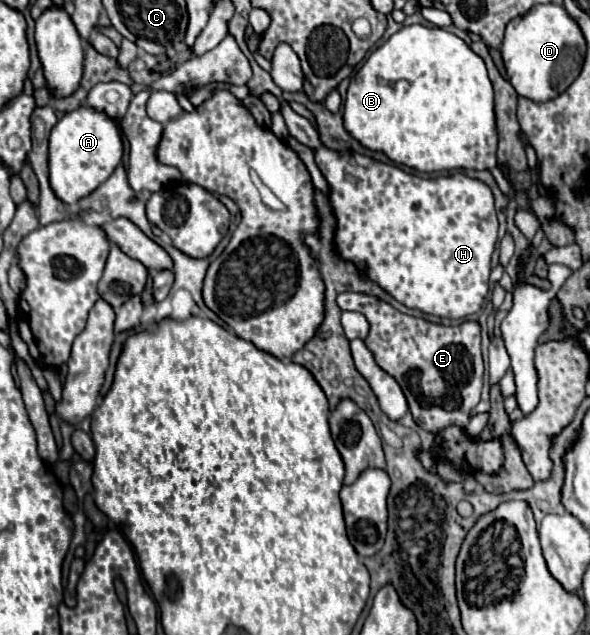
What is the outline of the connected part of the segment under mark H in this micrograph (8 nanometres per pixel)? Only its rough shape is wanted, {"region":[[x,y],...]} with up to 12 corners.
{"region":[[281,101],[333,189],[343,259],[405,307],[489,293],[493,193],[335,153]]}

